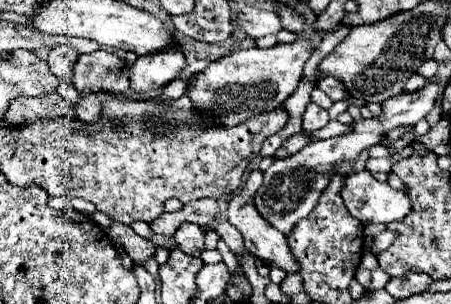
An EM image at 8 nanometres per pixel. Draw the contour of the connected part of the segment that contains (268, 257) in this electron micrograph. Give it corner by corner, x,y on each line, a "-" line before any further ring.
255,170
251,172
249,180
245,182
243,190
229,202
229,210
227,210
227,218
229,222
241,232
243,240
245,240
245,248
255,256
255,258
261,258
269,264
275,264
279,268
283,268
287,274
295,274
299,272
299,264
291,252
291,248
287,246
287,240
283,234
279,234
275,228
271,228
271,224
267,224
267,220
261,218
261,214
257,212
255,204
253,204
253,196
257,192
257,188
261,186
261,180
263,180
263,172
261,170

